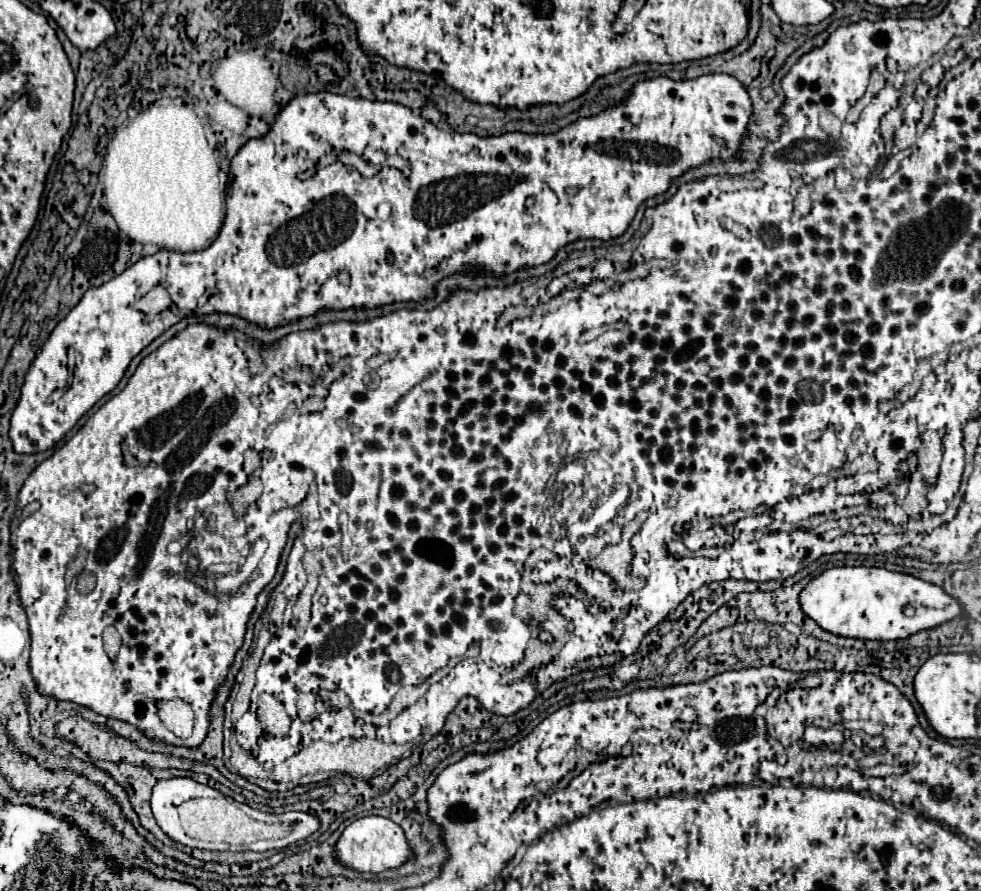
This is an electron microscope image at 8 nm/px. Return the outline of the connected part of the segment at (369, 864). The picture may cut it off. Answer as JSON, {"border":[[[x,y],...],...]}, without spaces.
{"border":[[[362,816],[354,820],[344,828],[338,842],[334,844],[334,860],[356,872],[378,874],[404,864],[404,860],[408,860],[410,856],[412,854],[408,842],[404,840],[404,832],[400,832],[400,826],[382,816]]]}

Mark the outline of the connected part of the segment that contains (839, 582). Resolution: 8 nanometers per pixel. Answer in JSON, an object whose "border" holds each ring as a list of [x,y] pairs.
{"border":[[[842,566],[842,568],[824,570],[820,576],[812,578],[806,584],[806,588],[800,592],[800,606],[802,606],[802,612],[808,618],[812,618],[822,630],[836,636],[860,638],[860,640],[902,640],[920,630],[940,626],[962,614],[958,600],[948,596],[940,586],[914,578],[910,574],[890,572],[884,568],[866,568],[866,566],[860,566],[860,568]]]}

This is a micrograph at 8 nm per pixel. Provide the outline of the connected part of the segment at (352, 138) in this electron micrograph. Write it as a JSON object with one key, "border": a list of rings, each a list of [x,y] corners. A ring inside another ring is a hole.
{"border":[[[706,74],[706,76],[694,78],[694,80],[684,80],[684,82],[674,82],[670,78],[654,78],[654,80],[638,82],[634,86],[632,96],[624,104],[610,108],[606,112],[600,112],[594,118],[580,118],[578,122],[570,124],[568,128],[562,128],[554,136],[544,136],[544,134],[528,136],[528,134],[520,134],[520,132],[512,132],[512,134],[502,134],[502,136],[480,138],[476,134],[456,134],[456,132],[450,132],[450,130],[442,130],[436,124],[428,122],[426,118],[416,116],[410,108],[406,108],[402,104],[394,104],[394,102],[370,102],[370,100],[364,100],[364,98],[346,98],[346,96],[338,96],[338,94],[332,94],[332,92],[316,92],[316,94],[296,96],[288,106],[282,108],[282,112],[274,120],[274,126],[270,128],[270,132],[264,138],[246,142],[238,150],[238,154],[232,158],[230,184],[228,184],[228,190],[226,190],[226,218],[224,218],[224,224],[222,224],[218,238],[206,250],[192,252],[192,254],[158,250],[152,256],[144,256],[136,264],[126,268],[120,276],[114,276],[112,280],[104,282],[98,288],[88,288],[86,294],[82,296],[82,300],[68,312],[68,316],[58,322],[58,326],[52,330],[50,338],[44,342],[40,354],[30,364],[26,378],[24,378],[20,400],[18,400],[18,404],[12,412],[10,440],[12,440],[14,452],[34,454],[34,452],[46,452],[48,448],[52,448],[58,440],[62,440],[62,436],[66,432],[70,432],[74,428],[74,424],[102,396],[106,396],[108,392],[112,392],[118,386],[118,382],[122,380],[128,364],[132,362],[132,358],[136,354],[140,354],[154,338],[158,338],[170,326],[174,326],[176,322],[180,322],[186,316],[192,316],[194,312],[200,312],[200,314],[214,314],[214,312],[234,314],[234,316],[248,320],[250,324],[260,324],[260,328],[274,330],[278,326],[288,326],[290,322],[296,322],[300,318],[314,316],[322,310],[350,310],[350,308],[356,308],[356,310],[368,310],[370,308],[372,310],[372,308],[380,308],[380,306],[394,304],[394,302],[404,302],[404,304],[406,302],[426,302],[426,300],[432,300],[436,296],[438,282],[446,276],[462,274],[462,272],[474,272],[476,276],[488,274],[488,276],[494,276],[494,278],[504,278],[506,274],[512,274],[520,268],[534,268],[534,266],[550,262],[556,256],[556,252],[570,242],[586,240],[586,238],[590,238],[590,240],[596,238],[596,240],[608,242],[612,238],[618,238],[626,232],[626,228],[632,222],[632,218],[636,216],[636,210],[640,208],[640,204],[644,204],[648,198],[664,194],[670,188],[672,180],[680,178],[690,168],[710,164],[712,160],[722,160],[722,162],[740,160],[740,156],[736,156],[736,154],[742,152],[744,140],[750,138],[752,114],[754,114],[754,110],[752,110],[752,100],[750,100],[748,90],[744,88],[742,82],[738,82],[734,76],[728,76],[728,74]],[[396,156],[402,158],[404,162],[408,162],[410,178],[406,178],[402,174],[402,170],[396,168],[390,162]],[[384,202],[390,204],[390,214],[378,216],[378,206],[384,204]],[[154,286],[166,288],[172,304],[178,308],[176,314],[166,310],[166,312],[156,314],[154,318],[148,318],[144,312],[138,312],[132,306],[138,298],[142,298]],[[68,346],[74,346],[74,354],[76,354],[72,380],[68,380],[70,374],[68,374],[68,366],[66,366]]]}

